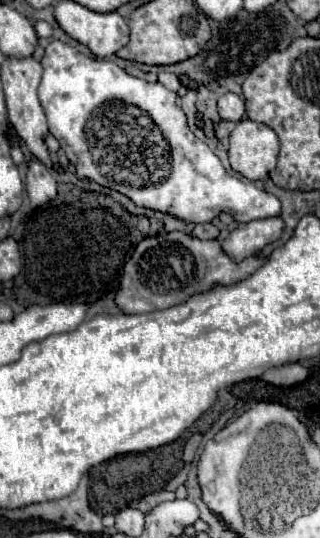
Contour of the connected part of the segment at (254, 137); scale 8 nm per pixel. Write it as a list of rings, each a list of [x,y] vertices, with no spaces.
[[[242,119],[230,133],[230,165],[250,181],[266,179],[276,167],[278,135],[264,123]]]

